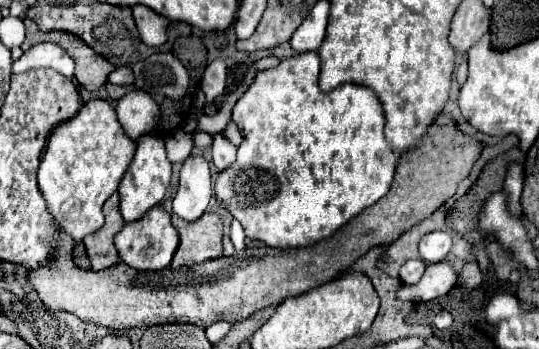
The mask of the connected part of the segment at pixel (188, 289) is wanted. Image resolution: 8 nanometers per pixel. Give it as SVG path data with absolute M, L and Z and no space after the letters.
M440 114L430 126L428 136L418 144L418 150L400 158L390 192L374 206L354 216L342 230L314 246L288 250L268 246L246 248L240 254L220 256L180 270L166 268L158 272L138 272L124 262L118 262L116 266L94 272L82 270L72 262L72 238L58 230L58 246L50 264L30 270L26 276L48 308L66 310L84 322L108 326L112 330L168 322L186 322L202 328L216 320L234 324L266 306L278 306L288 296L298 296L332 280L370 248L398 240L402 232L426 220L456 194L458 184L468 178L484 148L486 146L474 136L464 134L450 114Z

